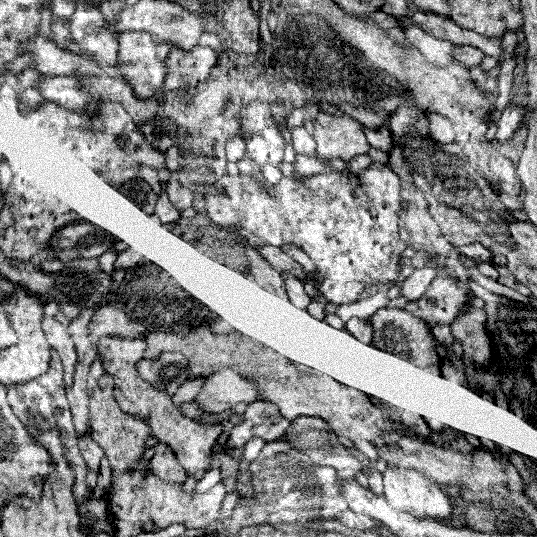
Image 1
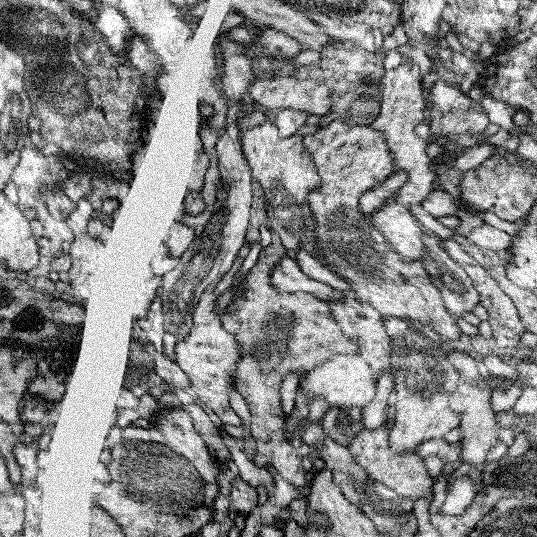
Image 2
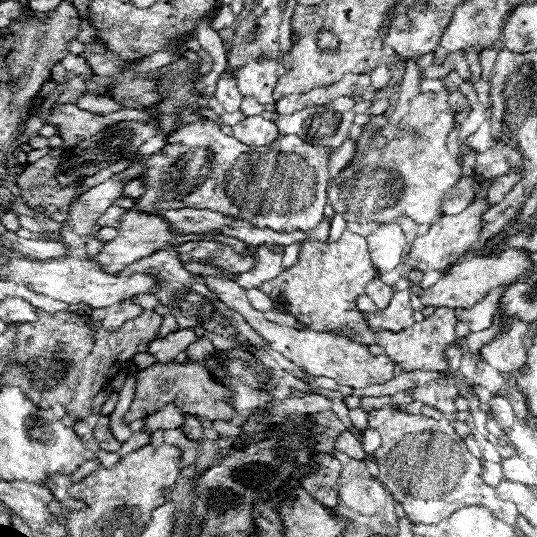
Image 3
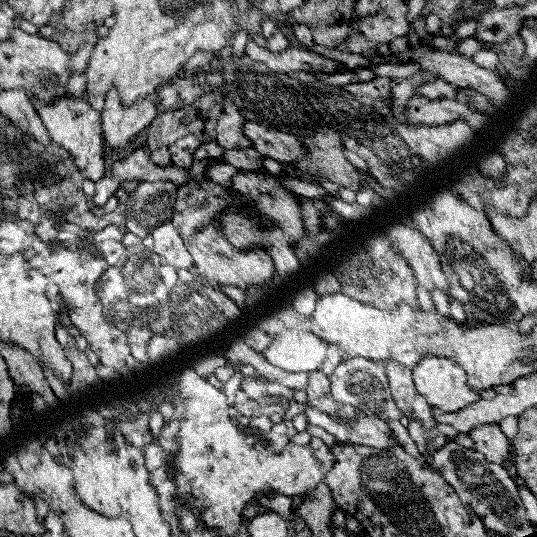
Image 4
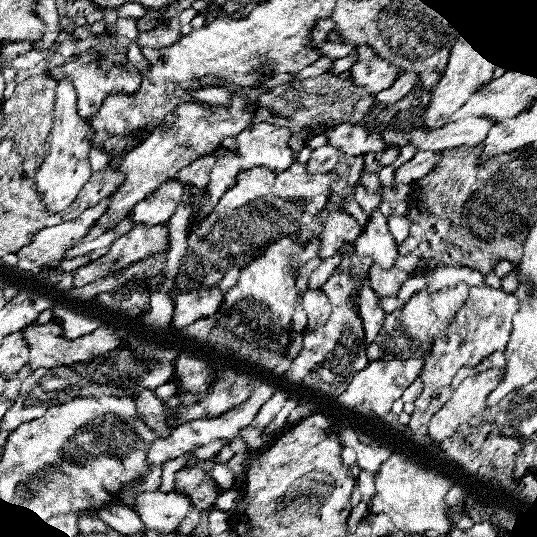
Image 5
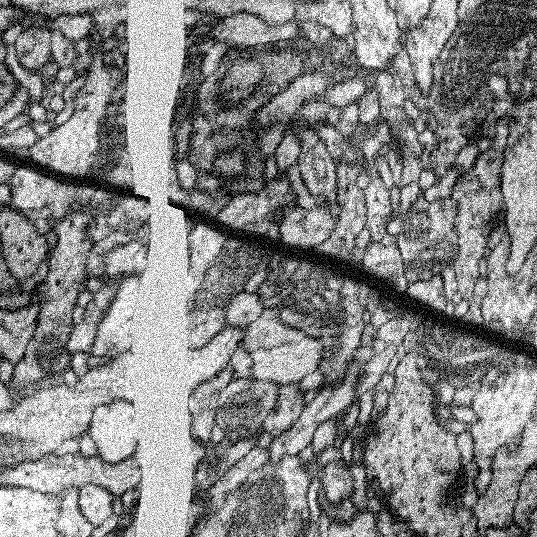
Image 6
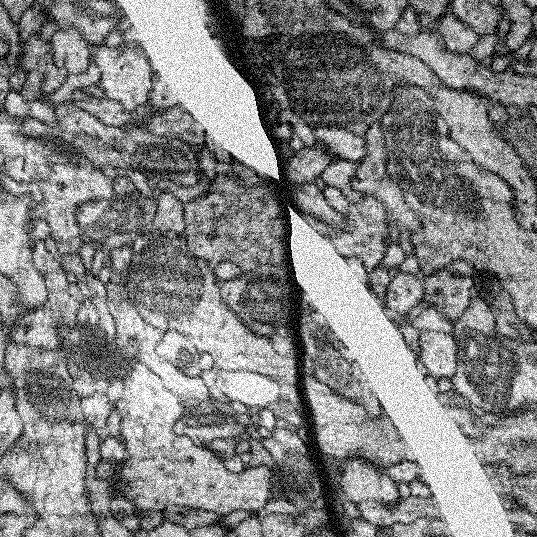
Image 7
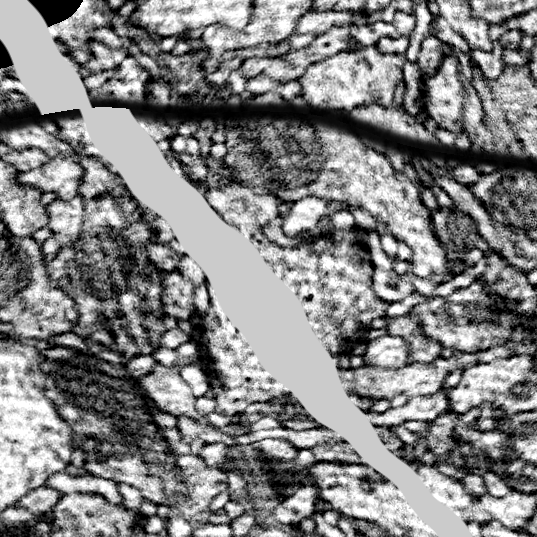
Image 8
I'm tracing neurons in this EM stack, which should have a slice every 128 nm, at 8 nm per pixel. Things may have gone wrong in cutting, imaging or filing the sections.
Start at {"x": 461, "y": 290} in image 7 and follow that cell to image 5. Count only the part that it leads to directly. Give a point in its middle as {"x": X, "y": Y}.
{"x": 60, "y": 176}

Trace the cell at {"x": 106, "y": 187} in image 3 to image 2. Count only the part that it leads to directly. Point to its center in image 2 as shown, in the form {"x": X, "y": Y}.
{"x": 276, "y": 93}

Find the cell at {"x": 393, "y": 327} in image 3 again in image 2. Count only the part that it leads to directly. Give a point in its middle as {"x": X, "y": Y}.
{"x": 393, "y": 516}

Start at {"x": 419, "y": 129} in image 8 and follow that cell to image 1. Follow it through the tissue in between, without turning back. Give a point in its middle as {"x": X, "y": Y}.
{"x": 193, "y": 445}

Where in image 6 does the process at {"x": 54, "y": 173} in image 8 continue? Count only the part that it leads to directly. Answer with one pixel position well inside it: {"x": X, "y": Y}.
{"x": 423, "y": 46}

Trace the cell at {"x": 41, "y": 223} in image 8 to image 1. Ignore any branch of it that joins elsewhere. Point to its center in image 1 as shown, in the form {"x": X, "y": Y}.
{"x": 171, "y": 23}

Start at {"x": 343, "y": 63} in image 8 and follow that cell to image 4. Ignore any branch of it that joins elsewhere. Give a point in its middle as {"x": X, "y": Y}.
{"x": 220, "y": 466}

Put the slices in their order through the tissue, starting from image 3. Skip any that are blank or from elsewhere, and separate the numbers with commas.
3, 2, 5, 6, 4, 7, 1, 8

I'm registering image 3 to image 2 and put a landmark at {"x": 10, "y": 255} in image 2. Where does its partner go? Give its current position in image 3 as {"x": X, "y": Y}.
{"x": 175, "y": 481}

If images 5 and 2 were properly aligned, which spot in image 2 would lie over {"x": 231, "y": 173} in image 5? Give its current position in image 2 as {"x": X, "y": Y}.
{"x": 334, "y": 196}

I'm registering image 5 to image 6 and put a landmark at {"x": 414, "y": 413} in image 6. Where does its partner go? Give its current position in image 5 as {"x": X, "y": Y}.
{"x": 310, "y": 446}

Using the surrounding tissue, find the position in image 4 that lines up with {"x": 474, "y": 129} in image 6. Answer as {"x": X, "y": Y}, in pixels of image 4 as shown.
{"x": 59, "y": 223}

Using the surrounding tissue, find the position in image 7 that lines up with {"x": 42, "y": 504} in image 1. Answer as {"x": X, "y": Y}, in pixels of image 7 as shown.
{"x": 34, "y": 499}

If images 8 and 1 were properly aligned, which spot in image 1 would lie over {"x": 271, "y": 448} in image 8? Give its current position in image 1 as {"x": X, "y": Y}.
{"x": 451, "y": 208}

